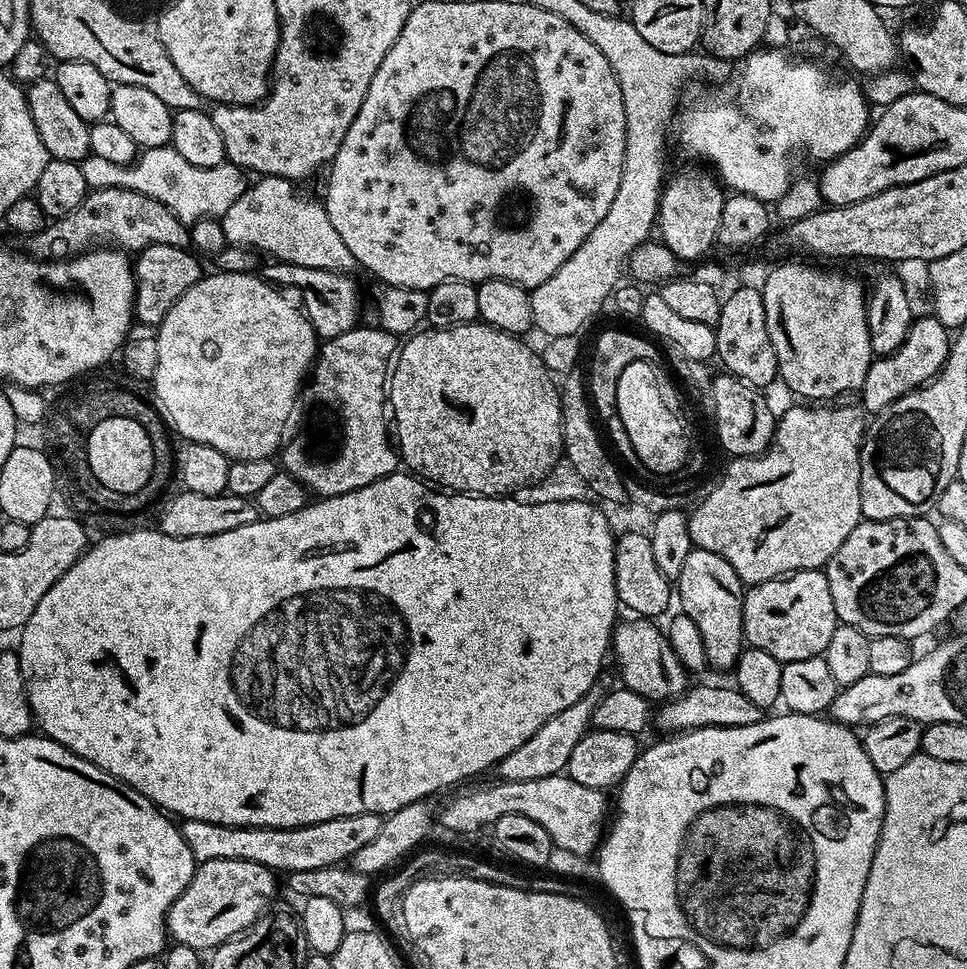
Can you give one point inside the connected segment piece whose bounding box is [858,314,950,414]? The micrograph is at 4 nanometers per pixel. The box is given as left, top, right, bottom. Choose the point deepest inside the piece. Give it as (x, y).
(919, 359)

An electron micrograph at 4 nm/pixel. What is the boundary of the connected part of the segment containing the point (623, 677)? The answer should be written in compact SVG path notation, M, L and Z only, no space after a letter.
M628 618L625 622L617 623L612 633L612 643L610 645L611 655L616 655L616 664L620 667L619 683L625 688L634 690L638 694L645 696L649 702L667 702L675 700L677 696L684 695L690 687L690 673L688 669L678 662L678 654L668 645L668 637L663 631L655 628L653 621L648 618Z

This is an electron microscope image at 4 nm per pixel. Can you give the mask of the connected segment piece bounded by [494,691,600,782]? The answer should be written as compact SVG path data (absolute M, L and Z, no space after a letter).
M595 691L587 692L582 699L574 702L574 706L566 706L566 710L554 714L554 718L542 722L542 726L538 726L538 730L534 730L534 734L518 746L518 750L510 750L510 754L500 760L494 769L495 775L510 782L531 782L533 778L561 775L567 769L574 746L578 746L581 738L592 728L592 715L599 701L600 696Z

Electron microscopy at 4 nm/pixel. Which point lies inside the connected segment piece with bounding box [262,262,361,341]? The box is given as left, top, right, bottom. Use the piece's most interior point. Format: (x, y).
(331, 298)

